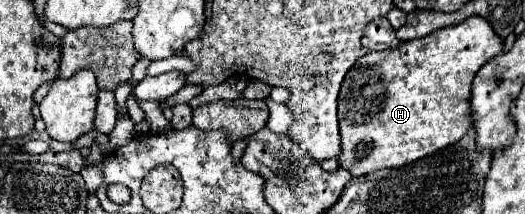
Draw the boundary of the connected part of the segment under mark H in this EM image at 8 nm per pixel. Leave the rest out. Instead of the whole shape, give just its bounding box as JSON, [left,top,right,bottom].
[338,16,502,176]

